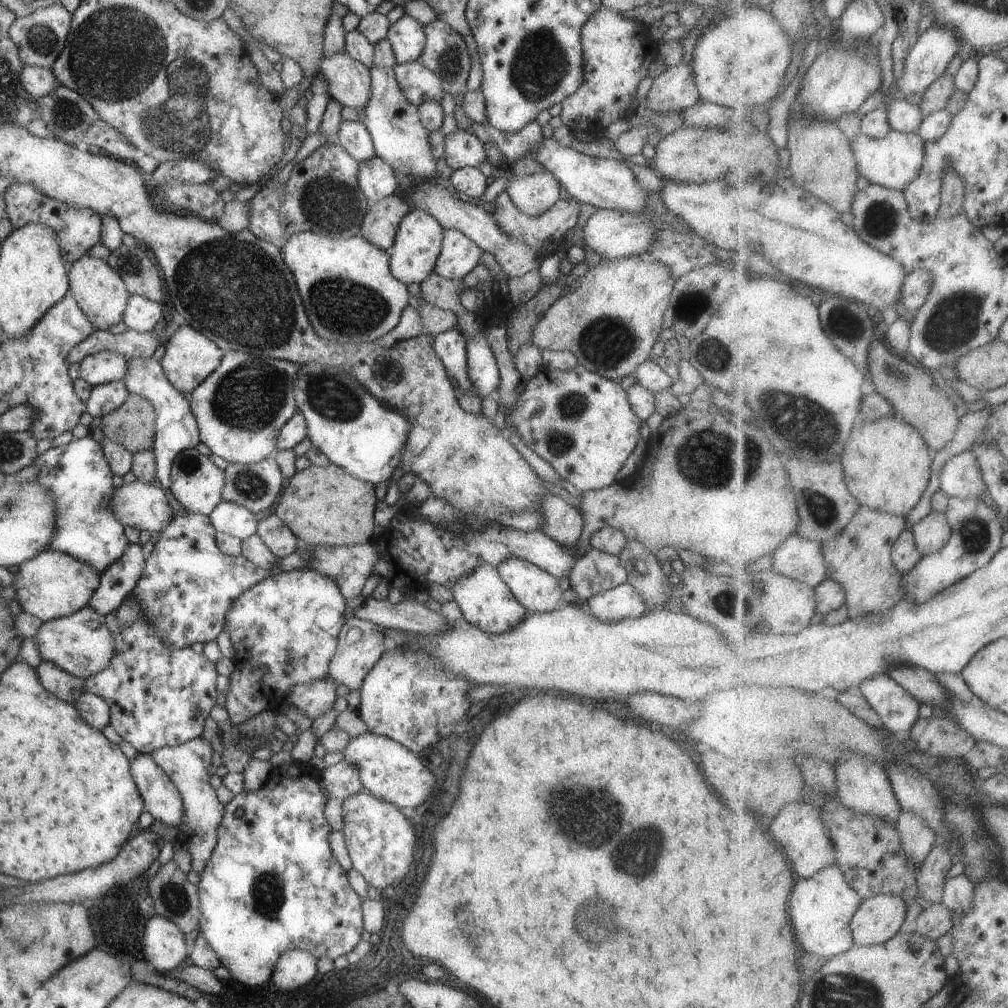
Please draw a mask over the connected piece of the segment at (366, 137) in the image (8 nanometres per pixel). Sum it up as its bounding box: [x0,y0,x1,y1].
[338,121,376,162]

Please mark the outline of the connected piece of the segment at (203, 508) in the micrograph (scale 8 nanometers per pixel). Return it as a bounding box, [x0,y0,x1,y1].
[170,449,225,516]

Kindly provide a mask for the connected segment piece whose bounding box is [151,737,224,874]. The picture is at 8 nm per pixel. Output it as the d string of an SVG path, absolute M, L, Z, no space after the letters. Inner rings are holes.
M202 737L188 740L178 746L166 746L151 752L154 762L164 770L176 785L184 806L184 824L178 826L181 838L178 846L186 846L191 860L191 868L200 874L214 852L217 842L217 828L224 816L224 805L216 798L216 791L210 786L208 767L211 765L212 744Z

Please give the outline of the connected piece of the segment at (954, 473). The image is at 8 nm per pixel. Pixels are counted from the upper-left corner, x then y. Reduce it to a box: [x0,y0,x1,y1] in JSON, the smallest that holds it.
[940,449,989,498]

